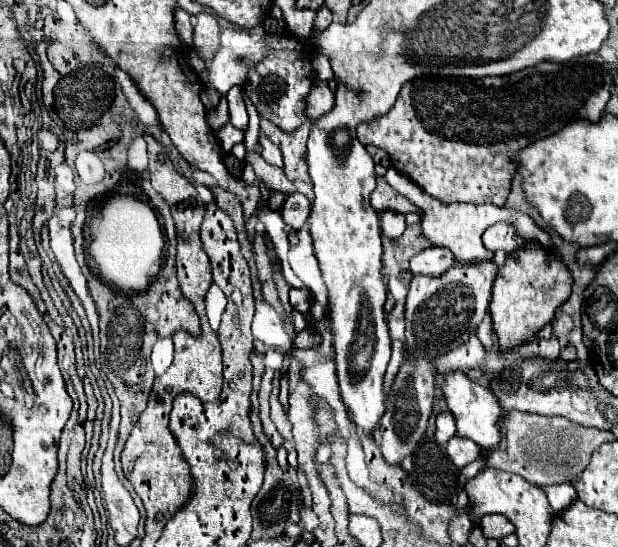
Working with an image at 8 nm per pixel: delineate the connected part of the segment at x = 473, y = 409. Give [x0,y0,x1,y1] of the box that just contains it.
[441,372,503,448]

